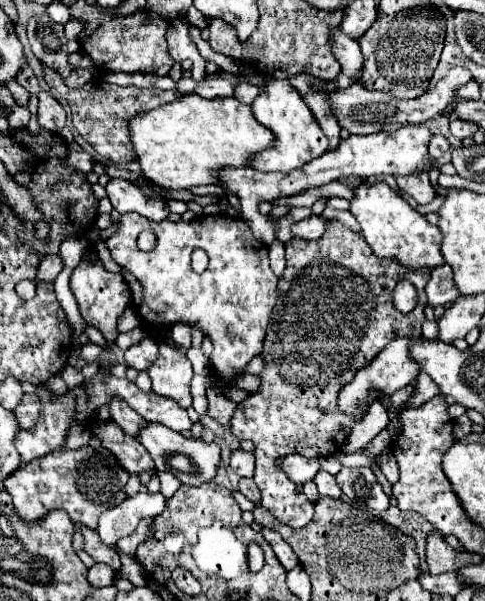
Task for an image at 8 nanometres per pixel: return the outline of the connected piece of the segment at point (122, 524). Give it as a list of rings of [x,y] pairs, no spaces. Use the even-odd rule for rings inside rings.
[[[138,493],[118,507],[110,507],[110,511],[102,513],[98,523],[98,537],[104,545],[116,545],[118,539],[132,535],[138,527],[140,519],[160,515],[166,507],[166,499],[162,493]]]

